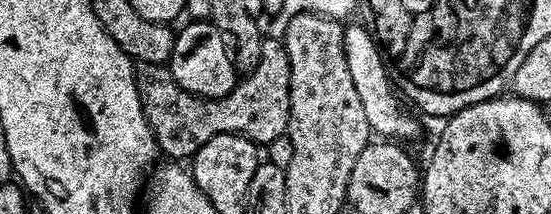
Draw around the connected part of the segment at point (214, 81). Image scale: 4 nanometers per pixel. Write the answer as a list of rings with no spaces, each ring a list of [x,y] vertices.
[[[209,19],[193,21],[173,39],[173,50],[167,62],[169,74],[189,93],[198,95],[224,95],[236,87],[239,70],[233,64],[230,42],[226,35]]]

